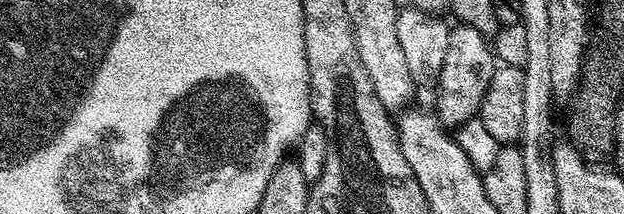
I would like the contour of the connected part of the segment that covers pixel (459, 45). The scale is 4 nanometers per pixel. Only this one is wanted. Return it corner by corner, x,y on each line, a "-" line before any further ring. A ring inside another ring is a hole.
454,25
447,36
447,53
439,79
441,91
437,94
435,109
435,117
443,127
461,128
480,115
483,96
487,92
487,84
491,84
494,69
495,55
490,39
479,33
474,26

